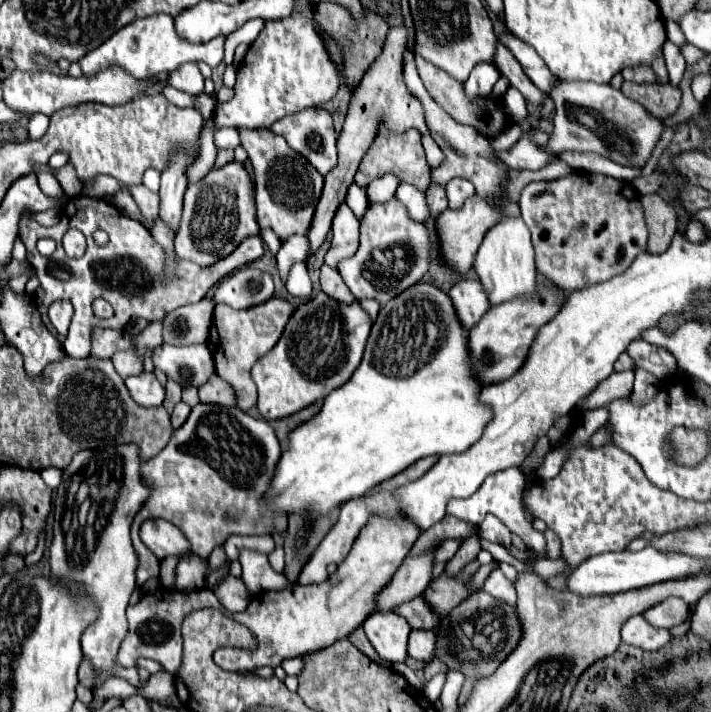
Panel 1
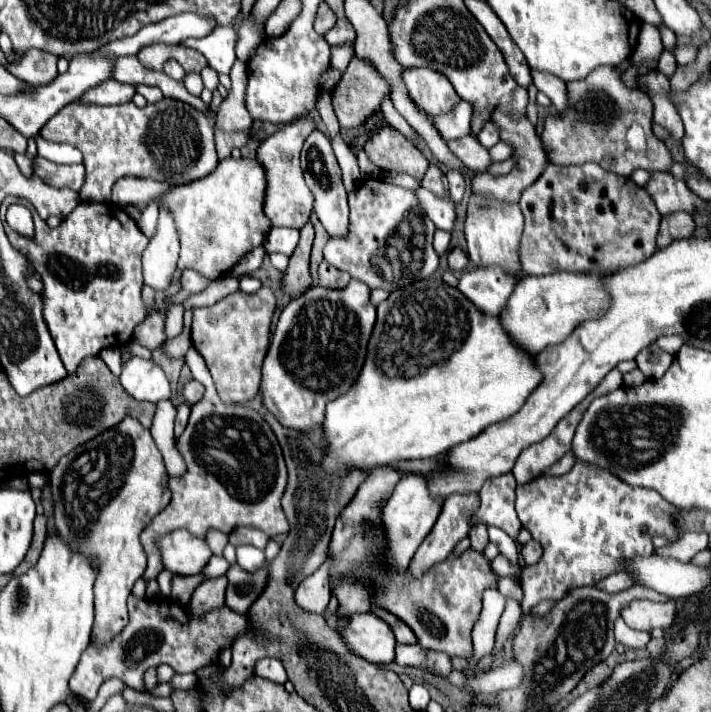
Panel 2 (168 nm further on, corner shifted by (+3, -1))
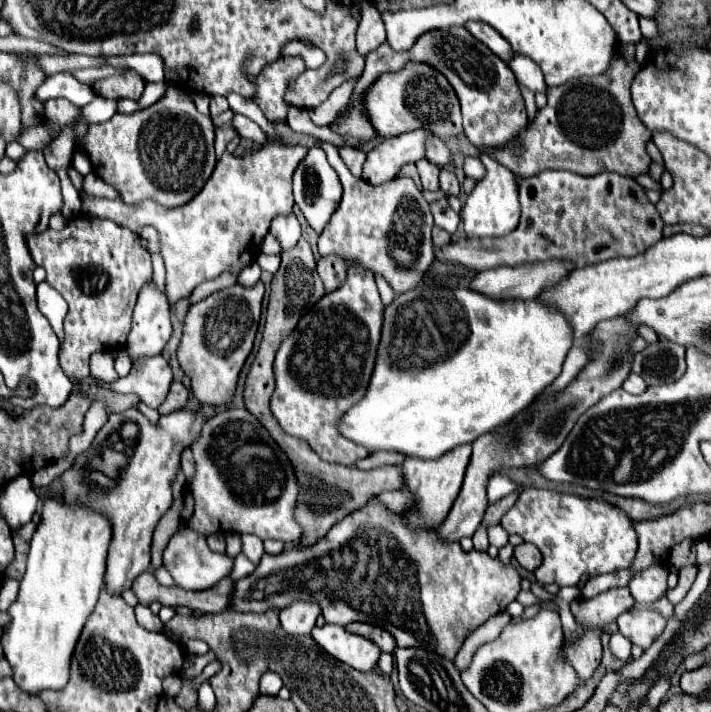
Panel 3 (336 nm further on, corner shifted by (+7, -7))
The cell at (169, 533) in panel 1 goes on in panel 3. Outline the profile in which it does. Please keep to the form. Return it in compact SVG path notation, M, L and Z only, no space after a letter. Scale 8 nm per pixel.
M183 528L171 536L167 548L163 550L163 566L173 576L177 586L185 590L205 590L205 588L215 586L221 578L225 578L231 572L233 560L227 554L217 554L209 550L203 536L199 536L197 532L189 528Z

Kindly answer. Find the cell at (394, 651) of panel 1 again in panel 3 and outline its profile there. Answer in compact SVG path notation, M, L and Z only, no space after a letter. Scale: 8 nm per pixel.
M325 624L321 628L315 626L311 636L317 644L321 644L325 652L341 660L343 664L353 666L359 672L375 670L379 662L381 650L377 648L377 644L373 644L365 636L349 632L345 626L333 626L333 624Z

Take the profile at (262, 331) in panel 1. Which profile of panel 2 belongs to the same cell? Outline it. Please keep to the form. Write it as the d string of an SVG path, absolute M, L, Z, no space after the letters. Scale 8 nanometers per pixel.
M267 286L259 288L255 294L237 290L213 306L193 308L191 342L203 356L217 386L217 394L225 404L245 404L255 398L261 384L261 364L269 348L269 324L273 312L275 296Z

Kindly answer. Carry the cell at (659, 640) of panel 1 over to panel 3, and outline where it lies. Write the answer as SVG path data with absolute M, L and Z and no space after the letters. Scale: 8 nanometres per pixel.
M613 632L611 634L611 642L609 642L609 648L611 652L621 658L621 660L627 660L631 656L631 640L627 640L625 636L621 636L621 632Z

